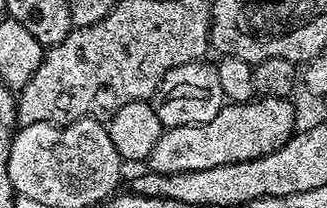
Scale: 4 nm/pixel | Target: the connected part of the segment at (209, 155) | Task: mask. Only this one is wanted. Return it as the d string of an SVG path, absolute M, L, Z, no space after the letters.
M263 96L249 104L227 103L212 122L165 129L156 146L152 146L149 171L180 174L181 171L209 170L228 163L269 158L277 148L287 144L296 131L294 108L290 103L281 96Z

